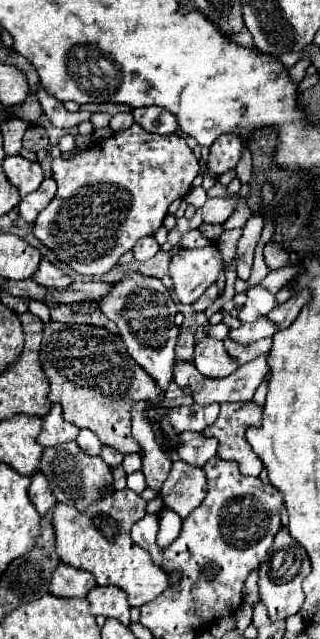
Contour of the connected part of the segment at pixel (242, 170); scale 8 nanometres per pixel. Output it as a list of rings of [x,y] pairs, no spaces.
[[[243,148],[243,156],[241,156],[235,172],[243,184],[243,190],[245,190],[245,186],[249,184],[249,178],[251,178],[251,152],[249,152],[249,148]]]

